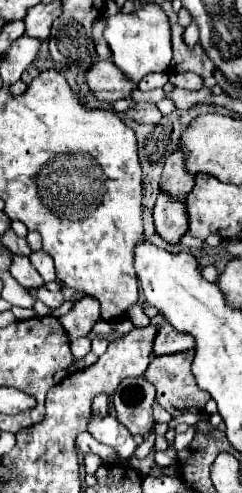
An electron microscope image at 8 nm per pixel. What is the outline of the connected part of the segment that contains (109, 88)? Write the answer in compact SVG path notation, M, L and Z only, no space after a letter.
M96 61L96 67L86 73L86 83L98 101L130 99L136 83L132 83L112 61Z

